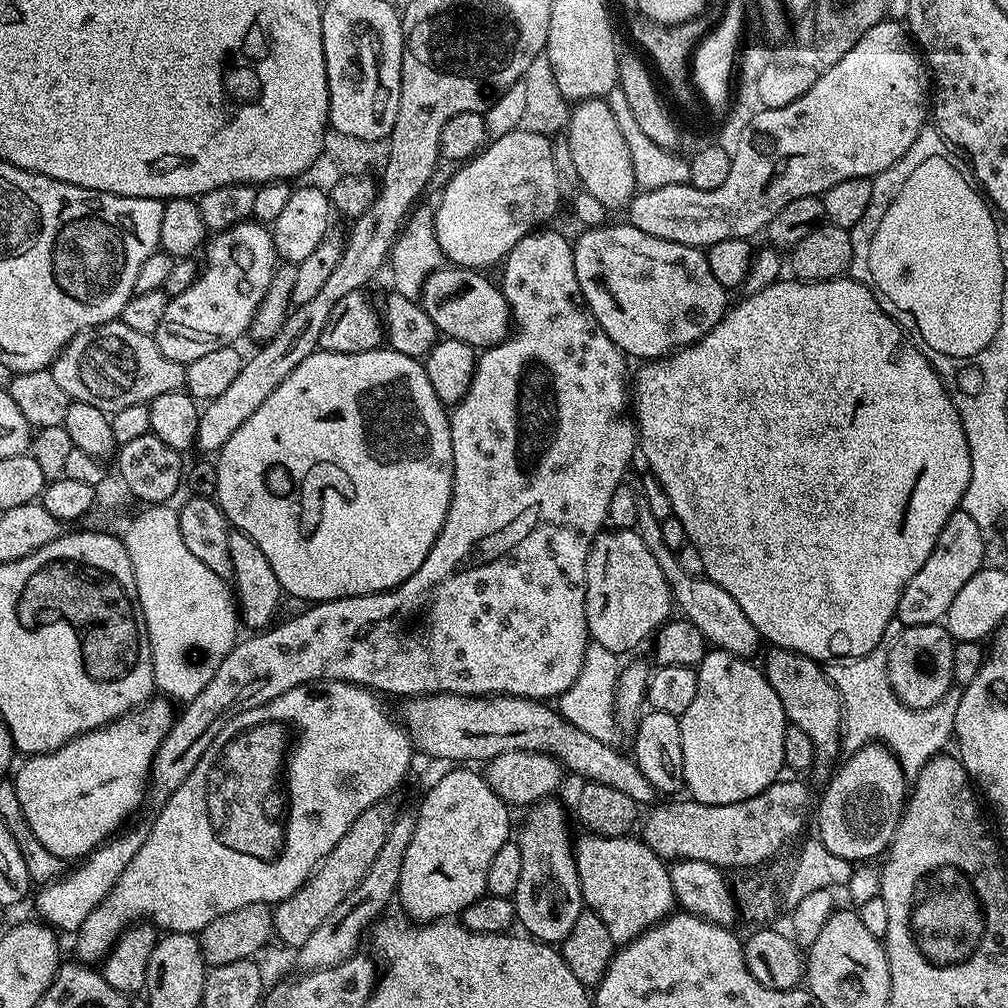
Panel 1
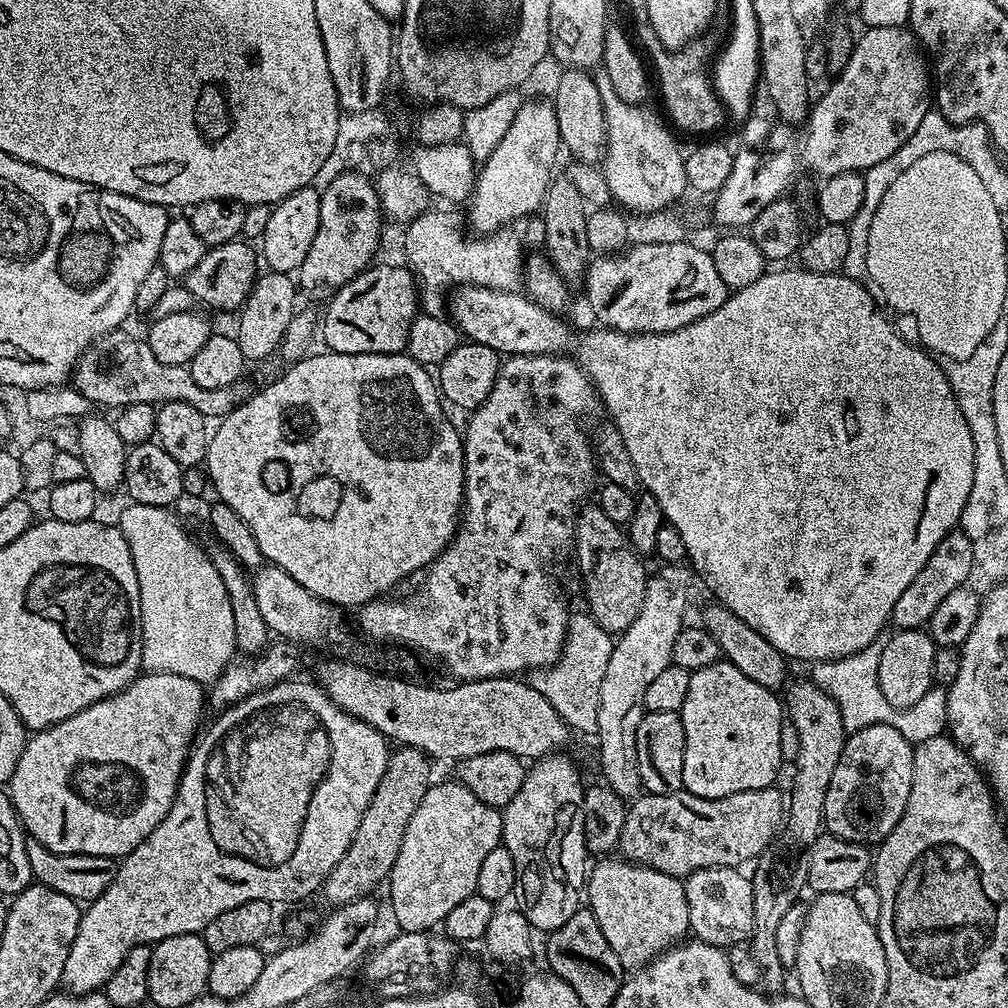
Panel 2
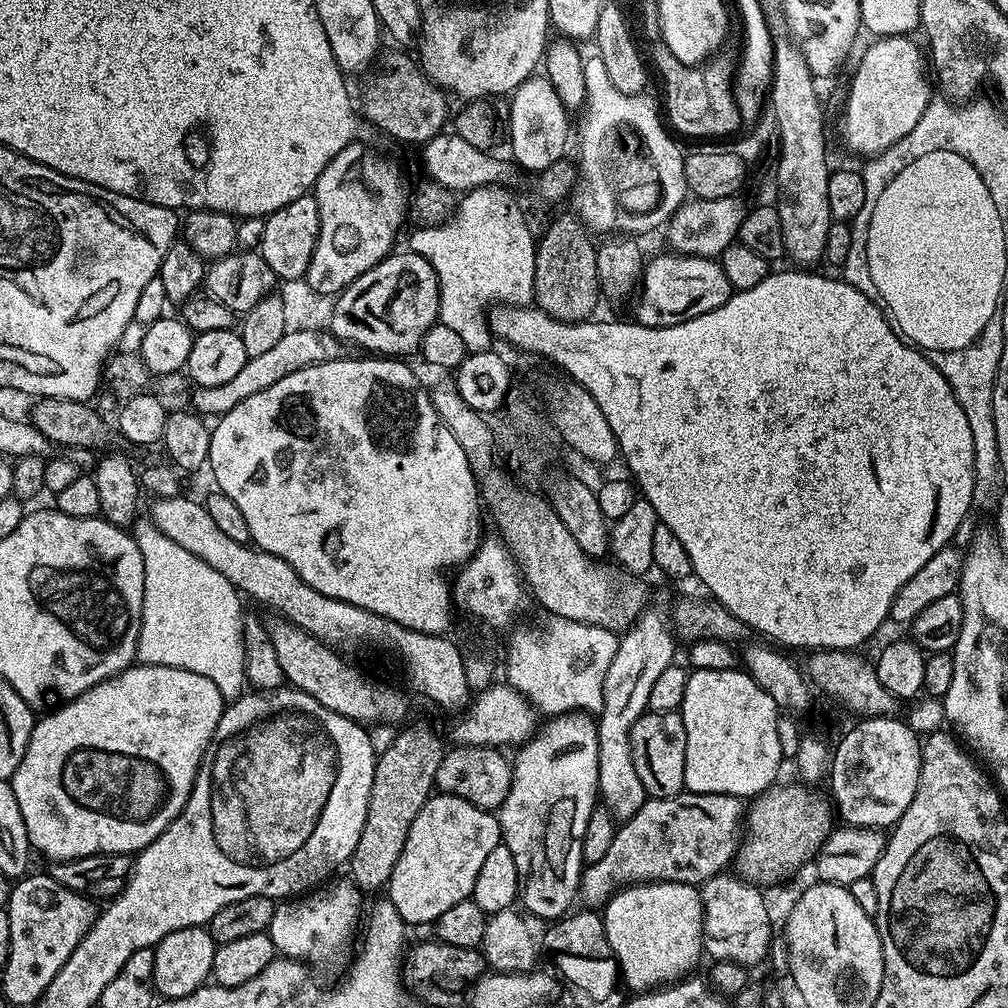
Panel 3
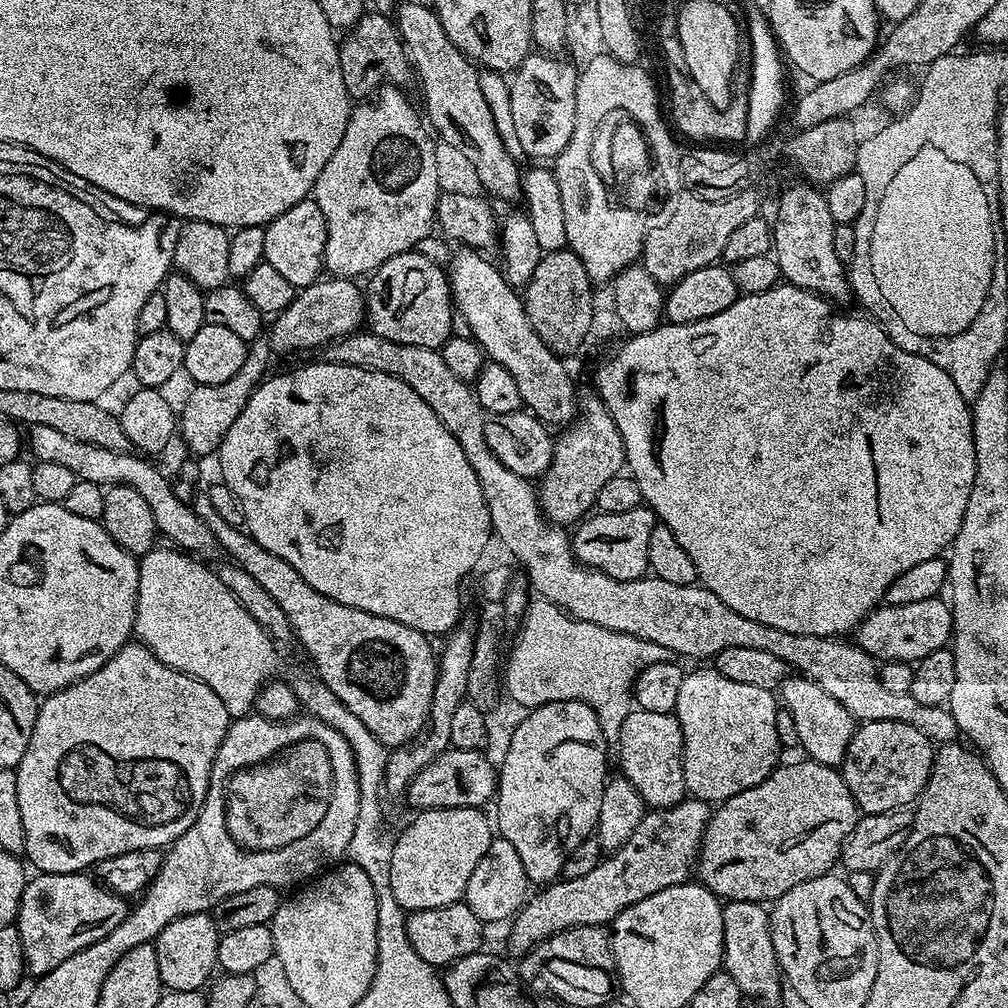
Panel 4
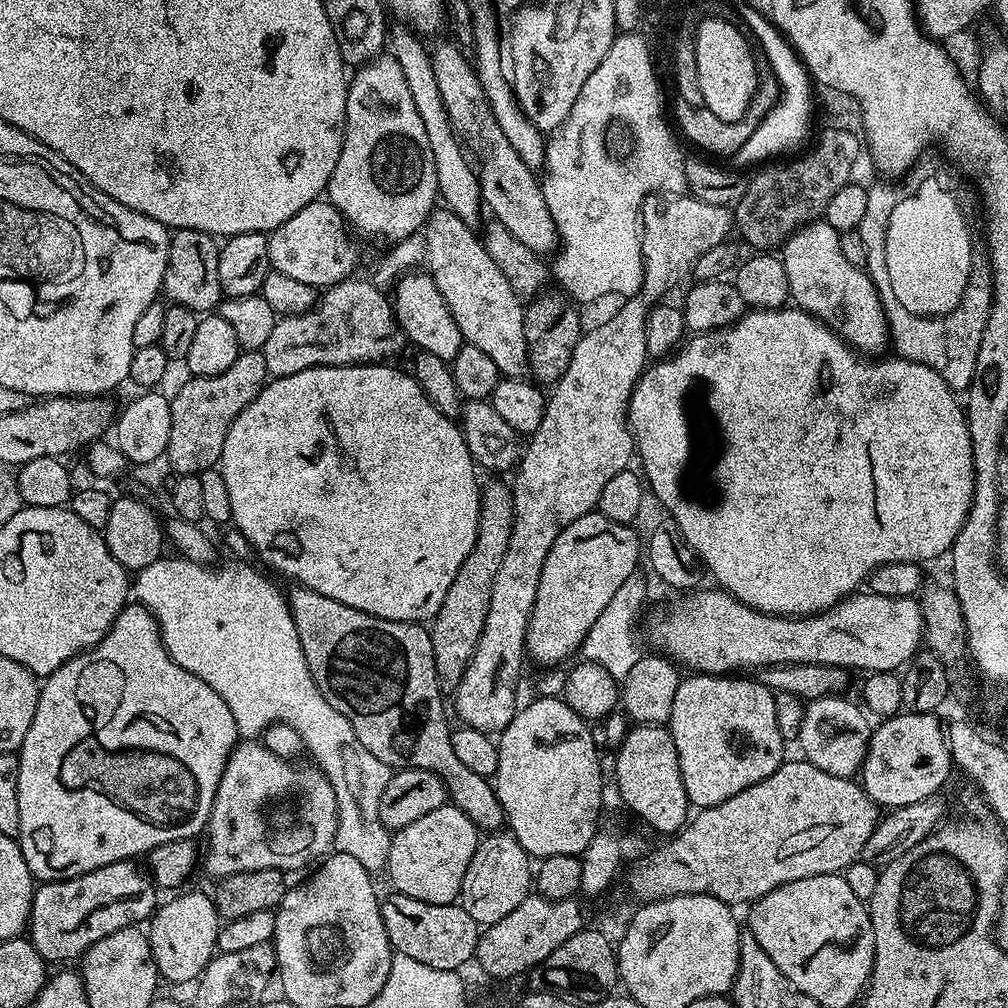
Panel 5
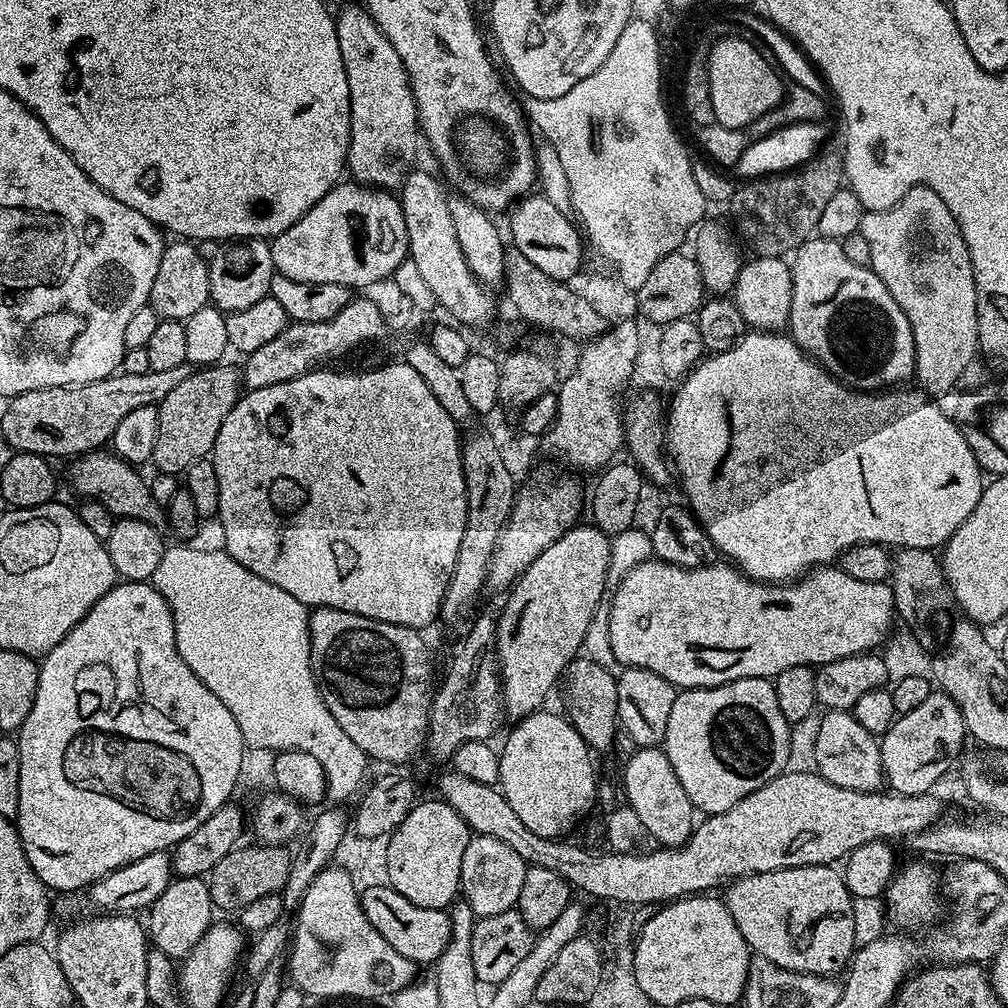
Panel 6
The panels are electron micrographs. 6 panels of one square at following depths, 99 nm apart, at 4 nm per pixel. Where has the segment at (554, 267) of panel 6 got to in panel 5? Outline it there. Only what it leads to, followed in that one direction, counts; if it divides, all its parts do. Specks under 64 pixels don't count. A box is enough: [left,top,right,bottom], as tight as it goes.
[430,42,560,254]

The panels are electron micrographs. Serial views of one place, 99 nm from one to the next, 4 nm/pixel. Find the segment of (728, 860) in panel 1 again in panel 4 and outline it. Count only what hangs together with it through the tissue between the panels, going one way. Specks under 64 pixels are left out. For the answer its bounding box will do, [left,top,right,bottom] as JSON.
[512,798,710,950]

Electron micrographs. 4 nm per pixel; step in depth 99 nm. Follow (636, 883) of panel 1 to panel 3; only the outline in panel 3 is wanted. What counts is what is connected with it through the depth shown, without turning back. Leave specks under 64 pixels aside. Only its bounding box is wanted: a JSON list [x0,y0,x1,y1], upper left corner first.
[602,882,705,994]

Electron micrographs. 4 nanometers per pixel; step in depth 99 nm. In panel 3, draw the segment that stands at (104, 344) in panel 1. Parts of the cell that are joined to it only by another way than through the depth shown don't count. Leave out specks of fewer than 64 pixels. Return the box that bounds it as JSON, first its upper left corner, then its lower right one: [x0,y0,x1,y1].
[191,330,353,418]

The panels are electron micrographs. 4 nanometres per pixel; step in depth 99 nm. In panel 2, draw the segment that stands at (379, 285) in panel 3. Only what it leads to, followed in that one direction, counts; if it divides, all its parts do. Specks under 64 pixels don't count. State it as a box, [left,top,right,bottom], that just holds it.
[322,264,421,354]

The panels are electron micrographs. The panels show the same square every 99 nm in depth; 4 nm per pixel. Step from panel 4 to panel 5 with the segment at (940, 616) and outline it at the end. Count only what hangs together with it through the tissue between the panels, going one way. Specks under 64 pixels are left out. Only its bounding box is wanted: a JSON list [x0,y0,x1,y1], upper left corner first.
[652,590,923,674]

